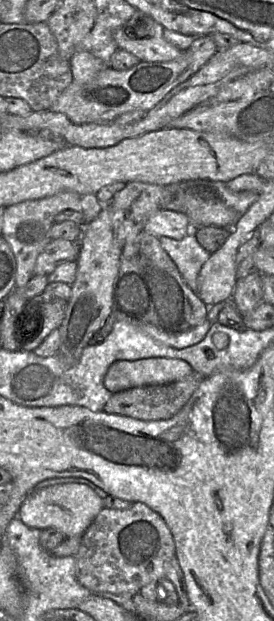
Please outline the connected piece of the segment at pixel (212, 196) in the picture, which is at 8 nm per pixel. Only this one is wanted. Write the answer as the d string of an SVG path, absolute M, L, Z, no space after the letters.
M188 180L166 187L171 191L171 201L164 209L185 214L194 230L215 226L231 232L250 208L248 206L243 212L230 209L216 187L207 180Z

